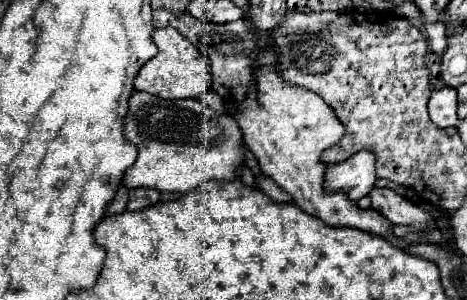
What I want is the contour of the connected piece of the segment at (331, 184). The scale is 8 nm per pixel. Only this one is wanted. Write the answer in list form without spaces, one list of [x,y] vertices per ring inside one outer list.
[[[360,150],[340,164],[328,164],[324,176],[324,190],[328,194],[342,190],[352,202],[368,196],[374,184],[374,154],[370,150]]]

